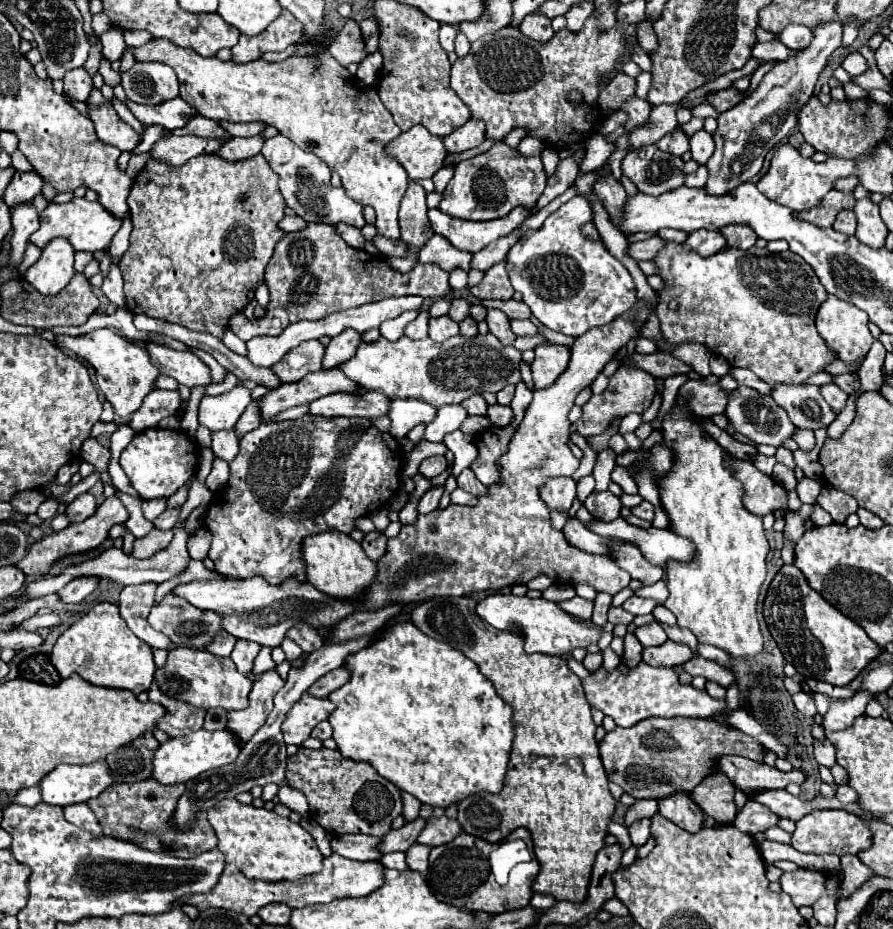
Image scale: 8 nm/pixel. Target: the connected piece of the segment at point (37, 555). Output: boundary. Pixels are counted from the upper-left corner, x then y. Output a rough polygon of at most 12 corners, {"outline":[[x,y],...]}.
{"outline":[[114,494],[84,522],[34,542],[18,562],[46,574],[62,556],[98,548],[128,510]]}

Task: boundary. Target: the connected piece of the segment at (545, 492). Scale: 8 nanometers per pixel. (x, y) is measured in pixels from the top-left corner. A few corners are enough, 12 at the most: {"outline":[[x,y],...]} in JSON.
{"outline":[[552,478],[542,486],[550,510],[568,510],[576,498],[574,478]]}

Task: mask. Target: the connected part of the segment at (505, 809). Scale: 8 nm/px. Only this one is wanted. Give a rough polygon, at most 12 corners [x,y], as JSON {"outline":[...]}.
{"outline":[[436,596],[412,622],[514,710],[504,788],[458,802],[528,828],[534,892],[582,902],[614,798],[580,678]]}

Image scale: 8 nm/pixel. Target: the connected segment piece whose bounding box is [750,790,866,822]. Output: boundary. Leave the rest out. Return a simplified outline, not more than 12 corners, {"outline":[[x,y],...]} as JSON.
{"outline":[[760,790],[750,796],[780,818],[798,820],[816,808],[846,808],[864,816],[856,806],[836,798],[800,800],[786,790]]}

